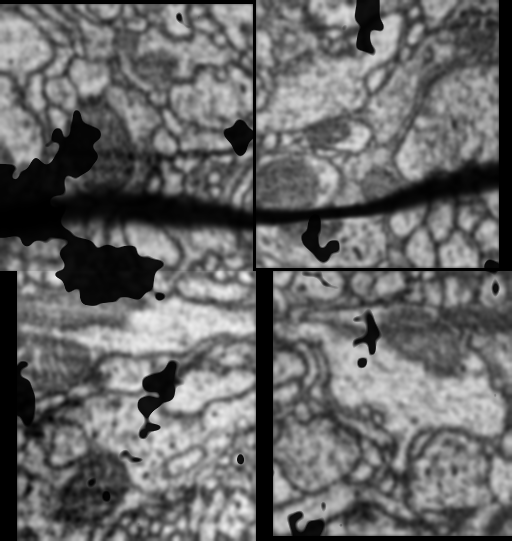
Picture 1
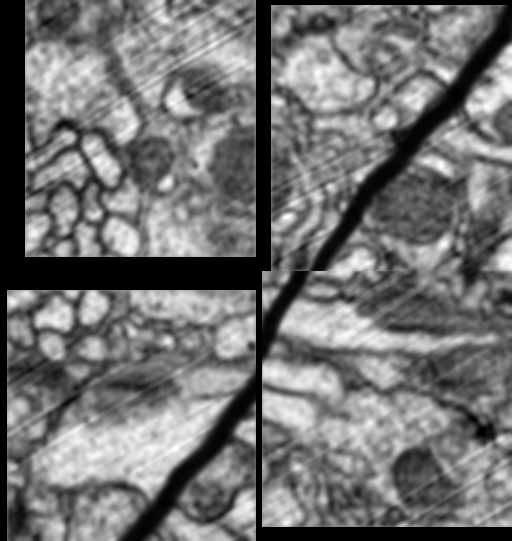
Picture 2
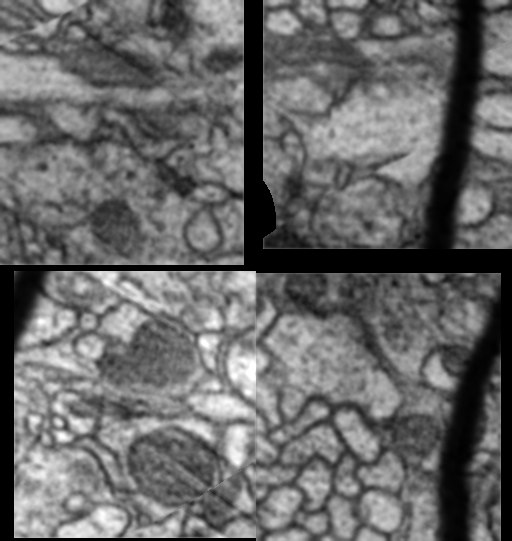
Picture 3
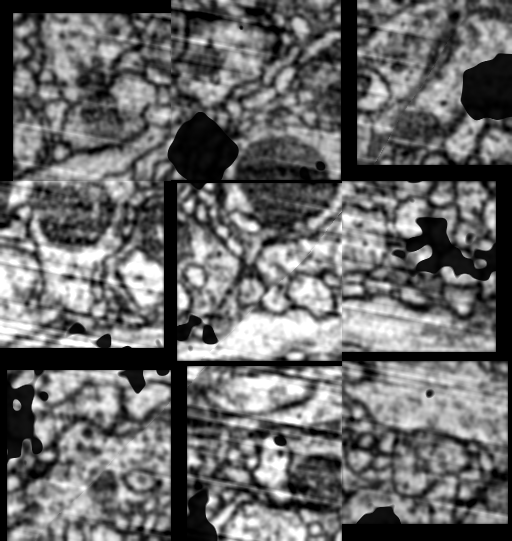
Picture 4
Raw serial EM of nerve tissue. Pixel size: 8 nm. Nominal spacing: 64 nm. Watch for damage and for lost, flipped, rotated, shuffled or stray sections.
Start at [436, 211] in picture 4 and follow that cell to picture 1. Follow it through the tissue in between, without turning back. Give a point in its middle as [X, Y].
[440, 220]

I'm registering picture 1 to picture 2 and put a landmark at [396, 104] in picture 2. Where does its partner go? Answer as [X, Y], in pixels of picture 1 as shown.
[151, 120]

